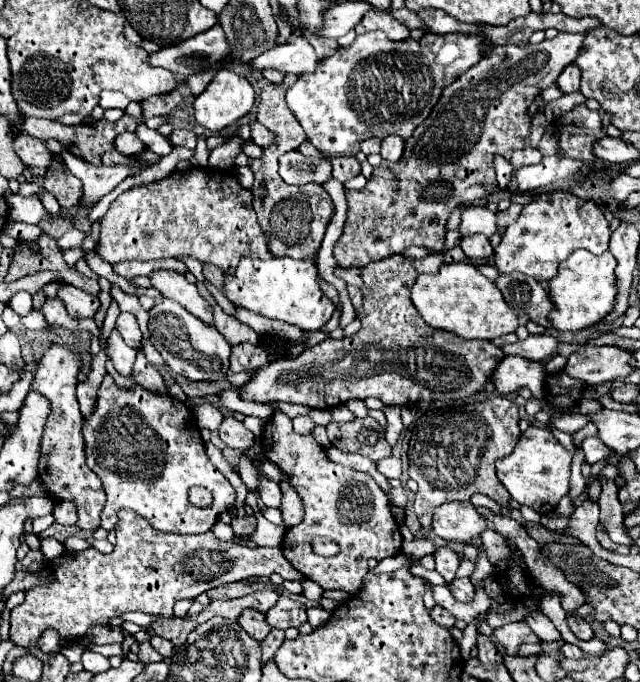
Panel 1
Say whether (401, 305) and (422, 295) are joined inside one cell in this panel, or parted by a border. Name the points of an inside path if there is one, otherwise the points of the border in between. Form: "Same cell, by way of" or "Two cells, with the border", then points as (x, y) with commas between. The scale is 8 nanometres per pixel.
Two cells, with the border (444, 262), (439, 272), (419, 275), (411, 289), (411, 301), (413, 301), (417, 311), (421, 314), (423, 321), (435, 329), (442, 330)

